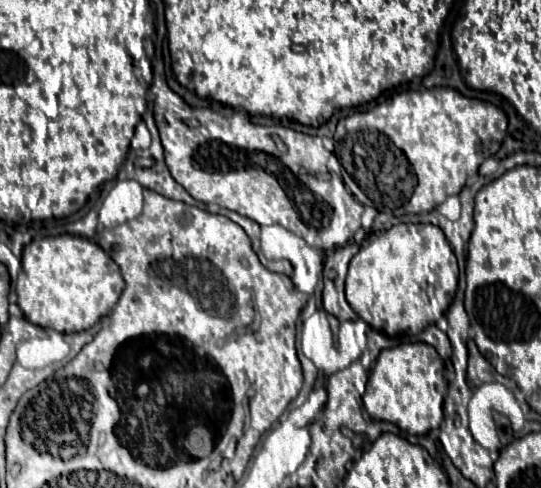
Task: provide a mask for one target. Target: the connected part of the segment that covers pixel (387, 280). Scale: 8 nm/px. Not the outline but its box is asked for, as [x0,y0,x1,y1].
[345,224,457,336]

